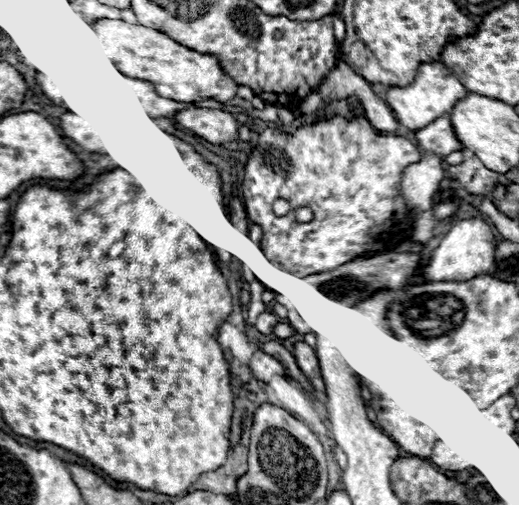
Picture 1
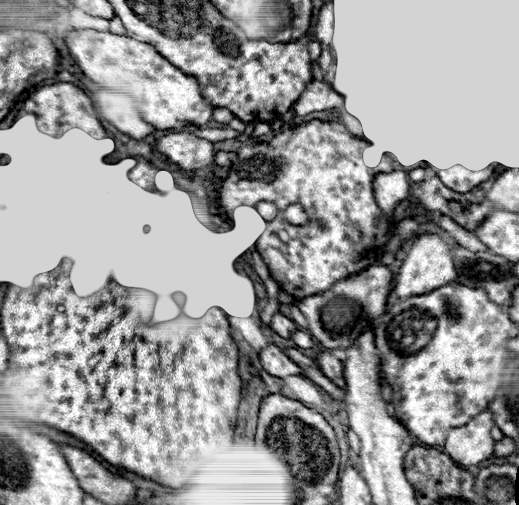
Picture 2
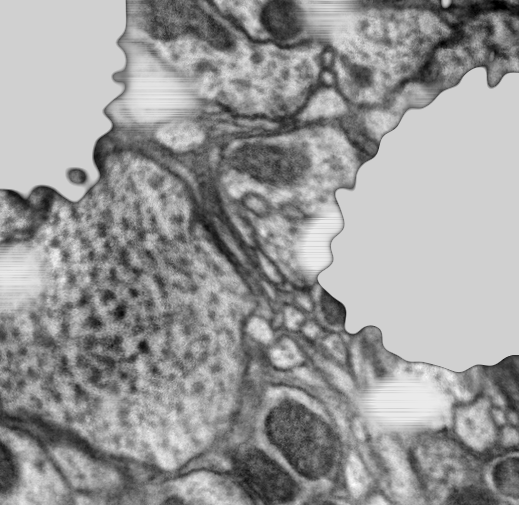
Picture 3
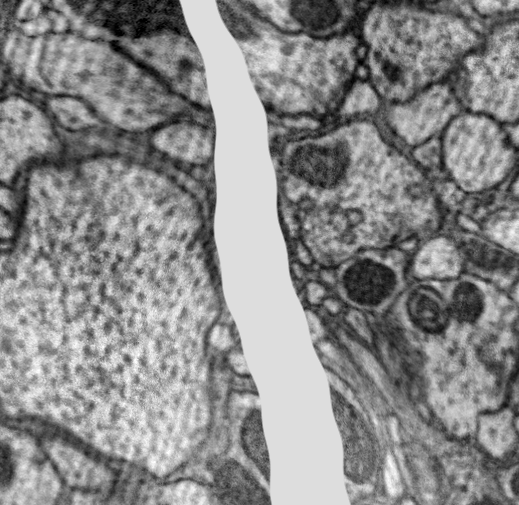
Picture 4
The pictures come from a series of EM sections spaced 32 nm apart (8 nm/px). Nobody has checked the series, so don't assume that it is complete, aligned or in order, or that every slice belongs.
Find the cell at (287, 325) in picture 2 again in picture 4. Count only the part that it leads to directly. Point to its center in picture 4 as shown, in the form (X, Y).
(316, 293)

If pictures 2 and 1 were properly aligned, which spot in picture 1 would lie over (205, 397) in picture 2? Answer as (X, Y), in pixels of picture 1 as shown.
(200, 415)

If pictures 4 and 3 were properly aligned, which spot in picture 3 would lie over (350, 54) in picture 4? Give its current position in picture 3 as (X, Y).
(314, 60)

